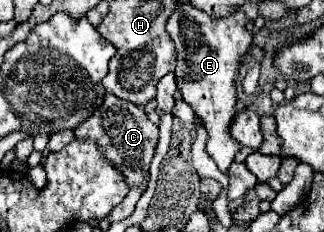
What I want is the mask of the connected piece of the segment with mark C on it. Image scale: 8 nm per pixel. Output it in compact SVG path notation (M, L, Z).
M107 93L103 105L85 123L77 125L73 133L77 139L95 141L99 151L105 153L105 159L109 159L109 163L113 163L113 167L121 171L129 189L139 187L143 181L149 179L149 165L153 159L153 151L159 143L159 127L149 121L147 113L141 107L125 103L123 99Z

